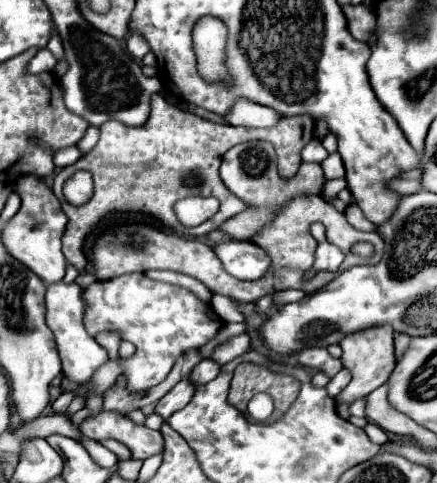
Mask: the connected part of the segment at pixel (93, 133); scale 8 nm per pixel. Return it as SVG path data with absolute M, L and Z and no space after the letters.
M90 126L83 138L77 143L79 149L83 152L83 155L90 152L97 144L100 137L100 131L98 127Z

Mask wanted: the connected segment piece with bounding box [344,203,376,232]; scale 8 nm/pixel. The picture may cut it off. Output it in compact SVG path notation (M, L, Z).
M355 203L350 204L344 214L347 221L356 229L366 232L376 231L376 226L365 218L363 212Z

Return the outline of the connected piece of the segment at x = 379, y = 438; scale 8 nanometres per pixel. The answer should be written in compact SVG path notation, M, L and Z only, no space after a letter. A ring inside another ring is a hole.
M367 423L367 425L365 425L365 433L367 433L375 443L379 443L379 445L383 445L383 443L387 443L387 441L389 441L389 439L387 439L387 433L385 433L379 425Z

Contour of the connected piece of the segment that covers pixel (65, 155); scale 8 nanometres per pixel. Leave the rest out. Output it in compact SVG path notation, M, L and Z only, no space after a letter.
M67 147L67 149L59 149L53 153L53 161L57 167L65 167L75 163L81 157L81 151L77 147Z

